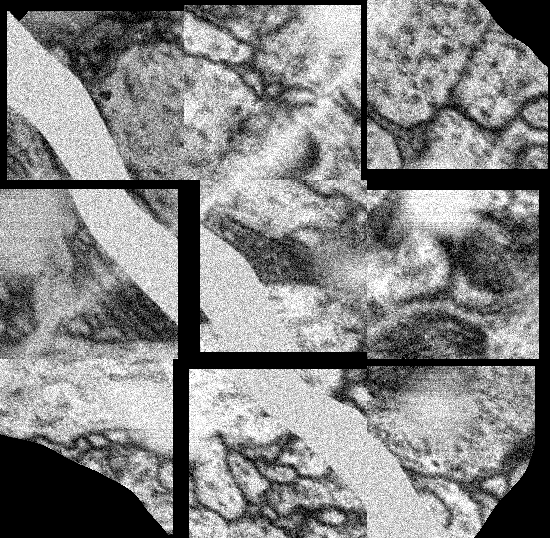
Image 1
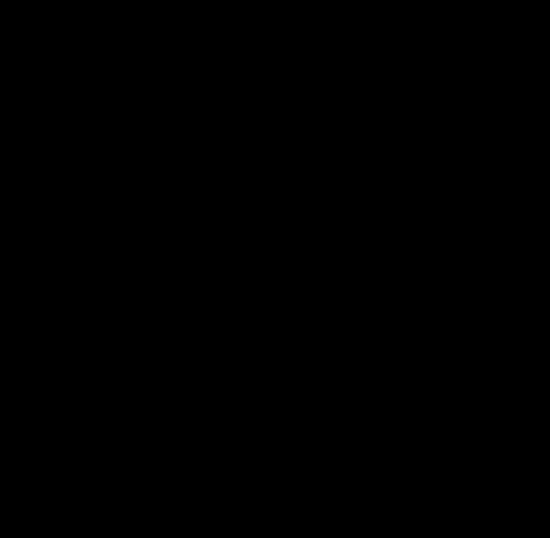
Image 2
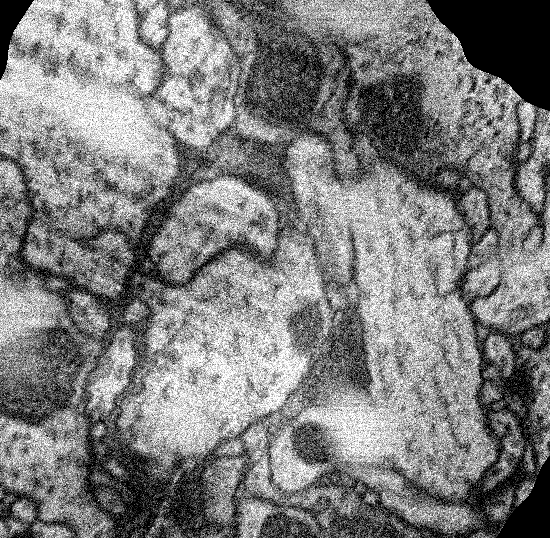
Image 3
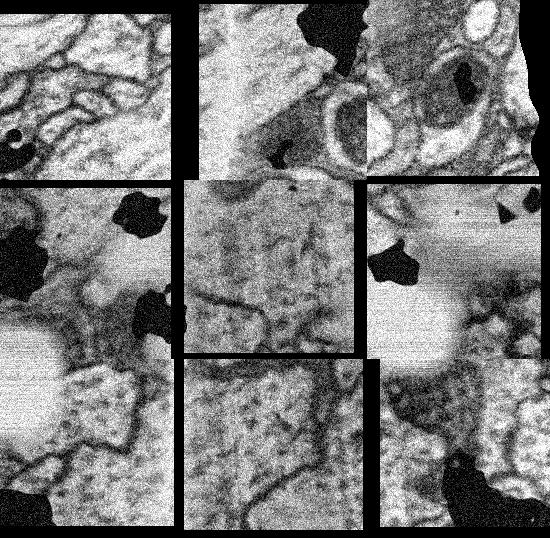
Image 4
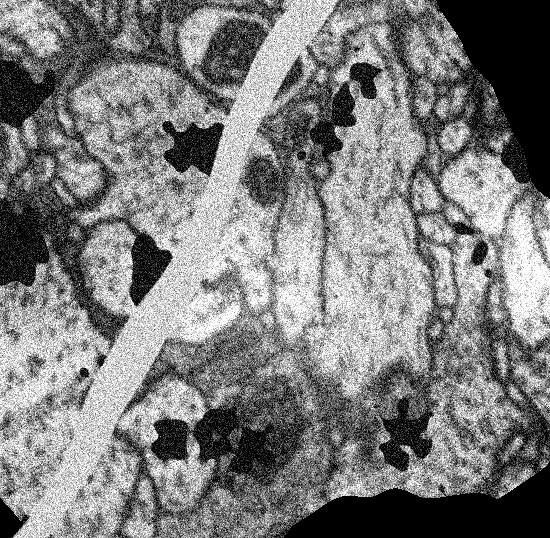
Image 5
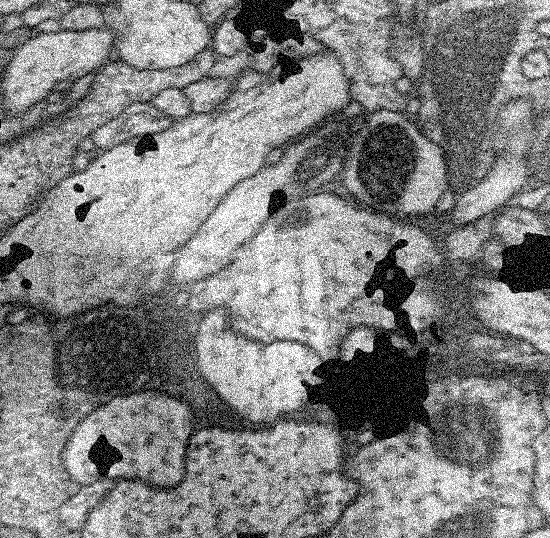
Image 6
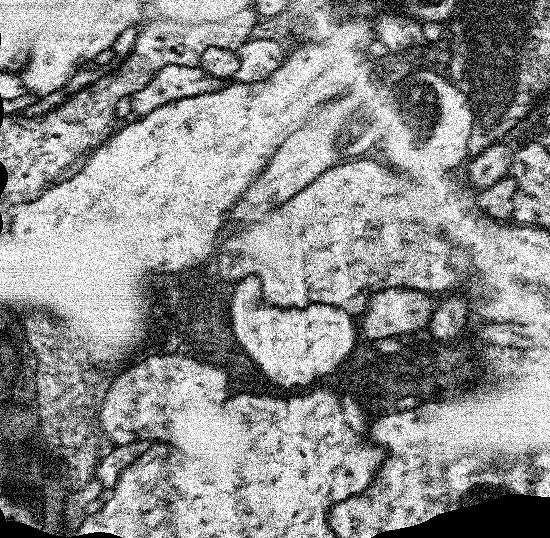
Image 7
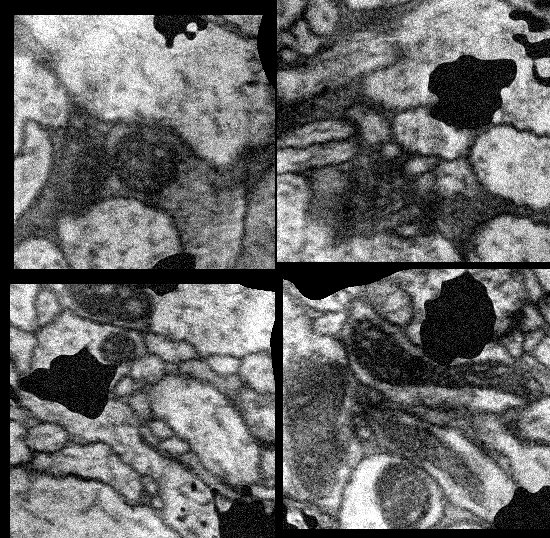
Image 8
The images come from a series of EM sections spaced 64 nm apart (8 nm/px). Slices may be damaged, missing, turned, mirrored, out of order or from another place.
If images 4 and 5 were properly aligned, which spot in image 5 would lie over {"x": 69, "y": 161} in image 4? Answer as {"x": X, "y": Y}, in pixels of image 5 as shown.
{"x": 415, "y": 291}

